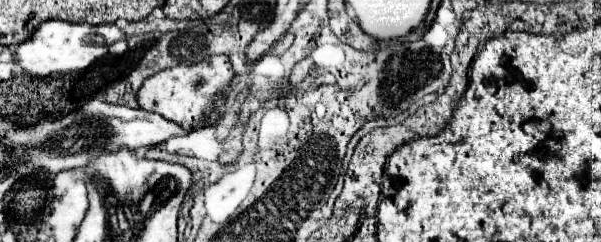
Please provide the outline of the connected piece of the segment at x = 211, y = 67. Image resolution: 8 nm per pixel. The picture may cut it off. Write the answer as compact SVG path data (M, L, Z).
M211 56L211 60L191 64L191 66L175 66L169 70L161 70L149 80L143 82L141 90L137 92L137 102L143 110L157 112L165 120L177 122L181 126L197 126L205 120L205 116L213 110L213 104L221 90L225 90L235 72L231 68L231 62L227 56Z

